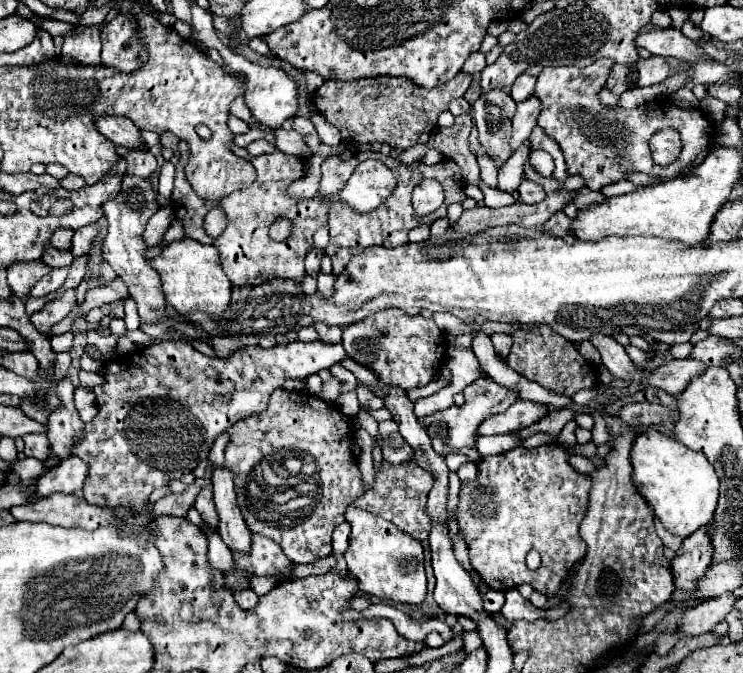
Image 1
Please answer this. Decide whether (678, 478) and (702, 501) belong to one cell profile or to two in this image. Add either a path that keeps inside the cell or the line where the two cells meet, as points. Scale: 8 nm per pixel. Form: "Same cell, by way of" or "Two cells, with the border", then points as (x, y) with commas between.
Same cell, by way of (689, 492)

